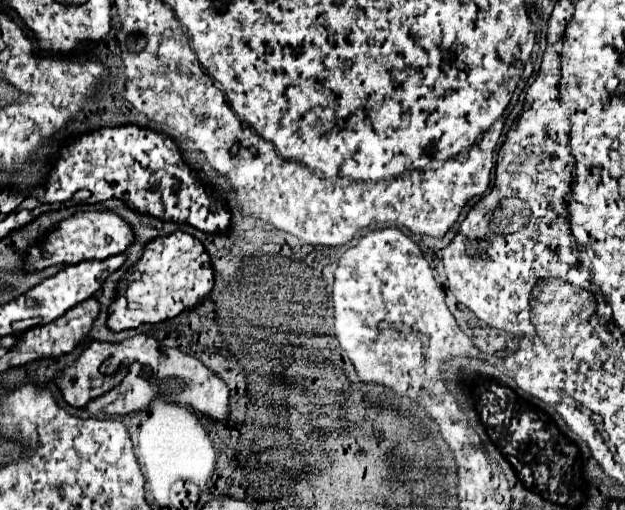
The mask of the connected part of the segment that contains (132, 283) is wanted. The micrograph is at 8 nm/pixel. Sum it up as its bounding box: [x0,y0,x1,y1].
[106,231,214,333]

